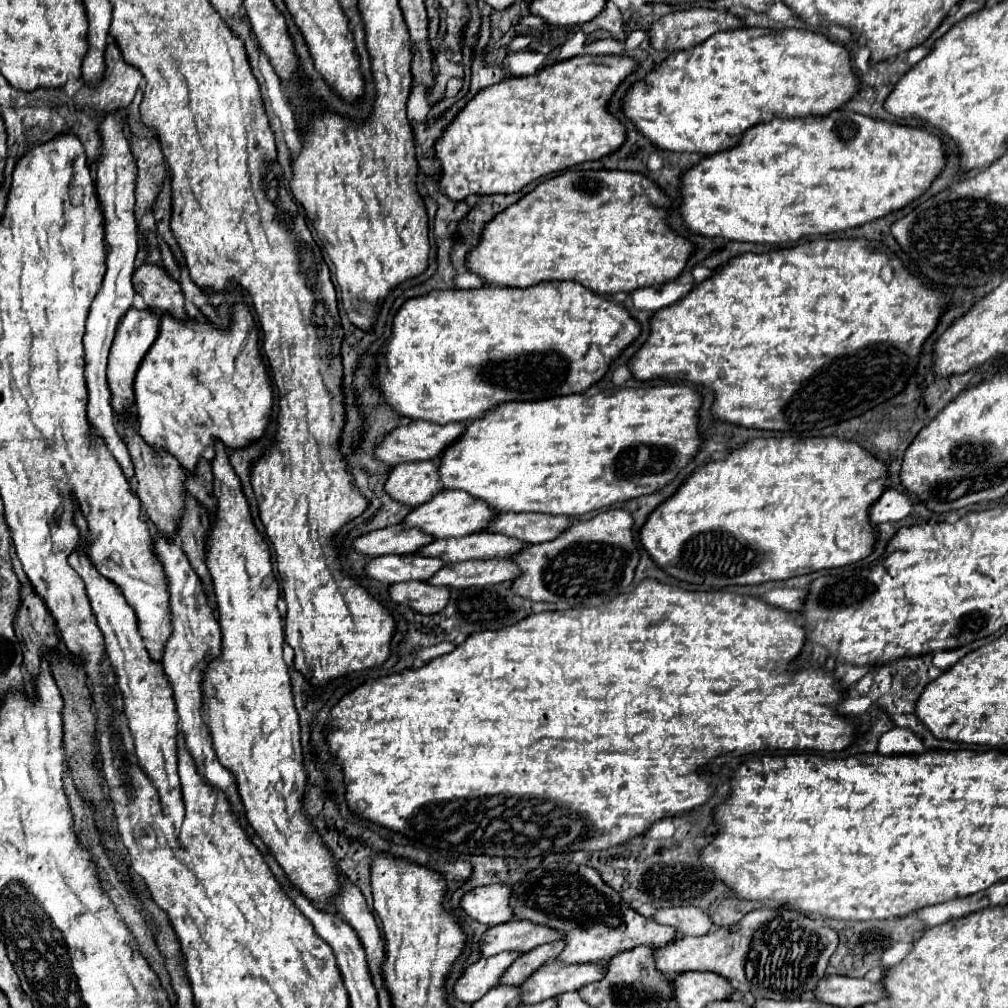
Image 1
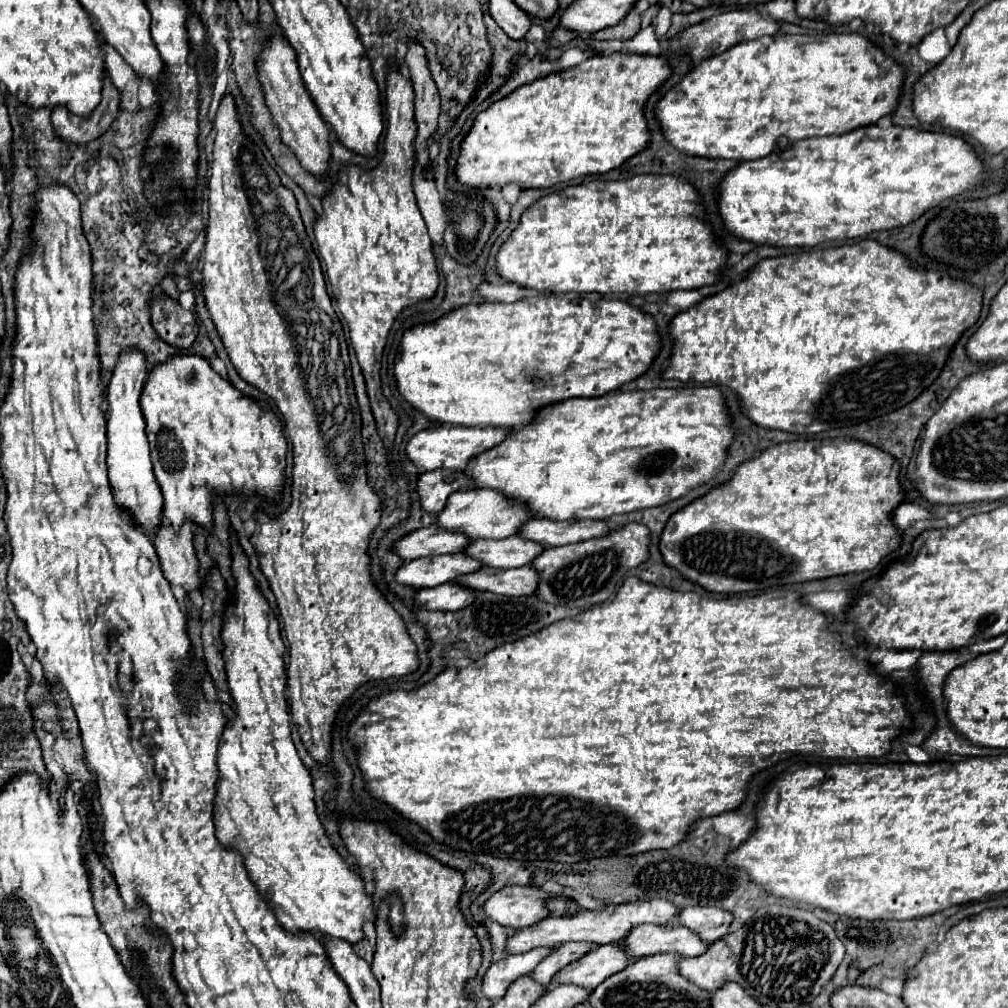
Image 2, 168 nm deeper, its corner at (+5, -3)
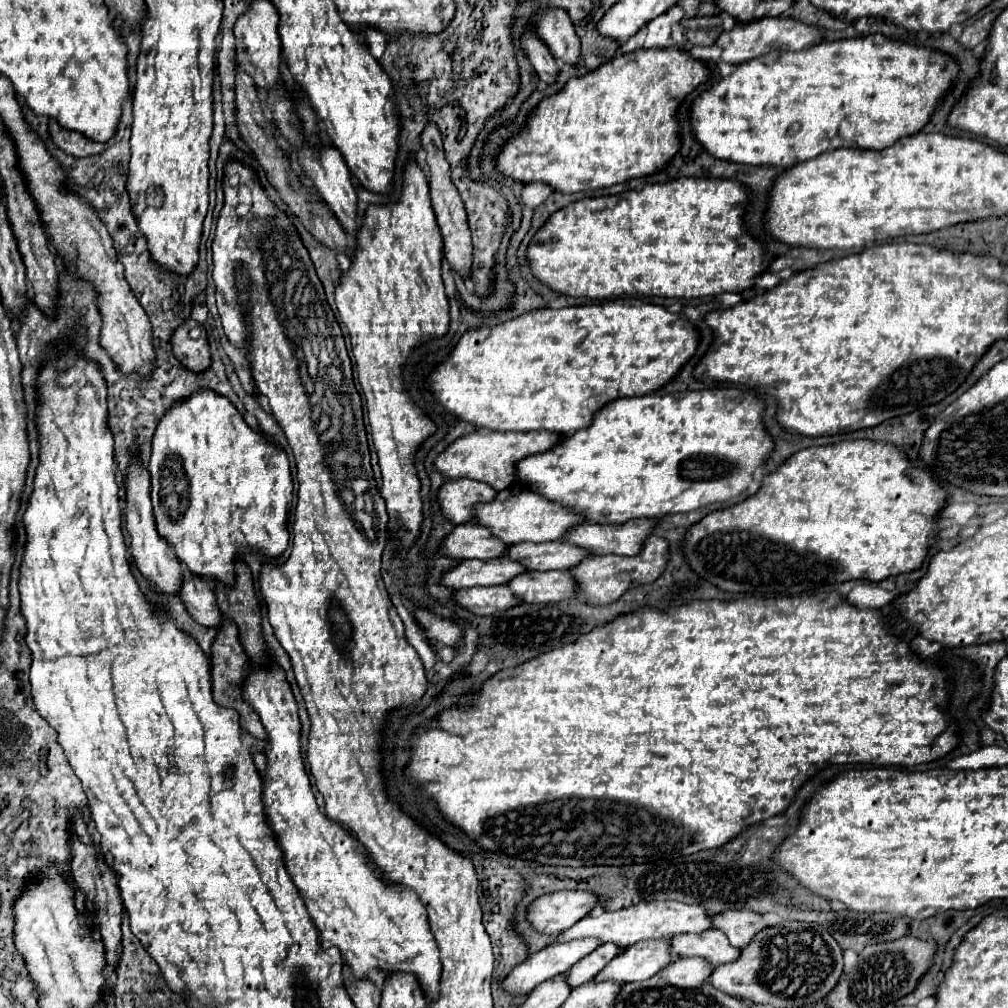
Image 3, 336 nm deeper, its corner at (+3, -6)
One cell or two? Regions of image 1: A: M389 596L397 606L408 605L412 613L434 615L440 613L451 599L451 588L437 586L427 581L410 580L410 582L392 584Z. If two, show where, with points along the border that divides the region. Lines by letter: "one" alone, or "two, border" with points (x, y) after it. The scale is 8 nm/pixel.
A: one

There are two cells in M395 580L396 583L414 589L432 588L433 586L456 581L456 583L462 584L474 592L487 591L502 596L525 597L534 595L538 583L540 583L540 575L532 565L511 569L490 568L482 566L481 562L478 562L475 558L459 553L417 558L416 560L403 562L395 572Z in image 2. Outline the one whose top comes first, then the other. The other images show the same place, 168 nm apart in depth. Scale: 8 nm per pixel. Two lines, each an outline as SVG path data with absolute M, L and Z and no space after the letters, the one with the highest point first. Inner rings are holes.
M464 553L442 554L403 562L395 572L395 580L414 589L432 588L457 581L462 574L475 572L479 568L482 568L481 562Z
M532 565L519 568L498 569L482 566L469 574L462 574L456 581L474 592L487 591L510 597L534 595L540 575Z

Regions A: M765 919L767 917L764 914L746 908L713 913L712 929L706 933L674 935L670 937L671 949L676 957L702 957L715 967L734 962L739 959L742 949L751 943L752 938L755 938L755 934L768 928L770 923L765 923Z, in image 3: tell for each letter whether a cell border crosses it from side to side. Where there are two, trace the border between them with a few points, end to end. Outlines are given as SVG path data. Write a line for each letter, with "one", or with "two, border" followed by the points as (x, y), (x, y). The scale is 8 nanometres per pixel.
A: two, border (713, 928), (719, 930), (733, 946), (741, 950)

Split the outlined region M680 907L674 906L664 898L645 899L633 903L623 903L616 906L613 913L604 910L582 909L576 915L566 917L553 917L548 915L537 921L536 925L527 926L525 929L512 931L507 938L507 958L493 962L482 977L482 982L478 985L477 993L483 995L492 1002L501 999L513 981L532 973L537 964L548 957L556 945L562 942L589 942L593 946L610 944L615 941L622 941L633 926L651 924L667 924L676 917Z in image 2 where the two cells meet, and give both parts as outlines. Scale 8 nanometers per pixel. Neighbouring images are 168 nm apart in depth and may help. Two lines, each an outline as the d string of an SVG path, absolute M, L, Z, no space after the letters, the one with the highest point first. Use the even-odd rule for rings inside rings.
M664 898L645 899L633 903L623 903L616 906L613 913L604 910L582 909L576 915L566 917L553 917L548 915L537 921L536 925L527 926L525 929L516 929L512 931L511 936L507 938L507 954L521 954L540 947L556 947L562 942L589 942L593 946L610 944L615 941L622 941L633 926L651 924L667 924L676 917L680 907L674 906Z
M554 947L533 948L528 952L508 955L499 962L493 962L482 977L477 993L492 1002L501 999L513 981L532 973L537 964L553 950Z

